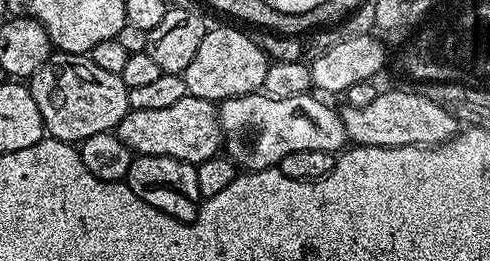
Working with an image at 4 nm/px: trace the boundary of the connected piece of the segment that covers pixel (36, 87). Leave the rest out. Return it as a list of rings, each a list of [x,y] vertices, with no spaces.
[[[67,51],[51,54],[50,59],[44,61],[44,65],[40,65],[40,69],[36,69],[36,73],[30,76],[28,86],[40,108],[40,117],[44,117],[46,135],[65,143],[80,145],[88,137],[96,137],[96,133],[113,132],[118,122],[131,111],[130,88],[126,87],[120,75],[98,68],[89,54],[73,55]]]

